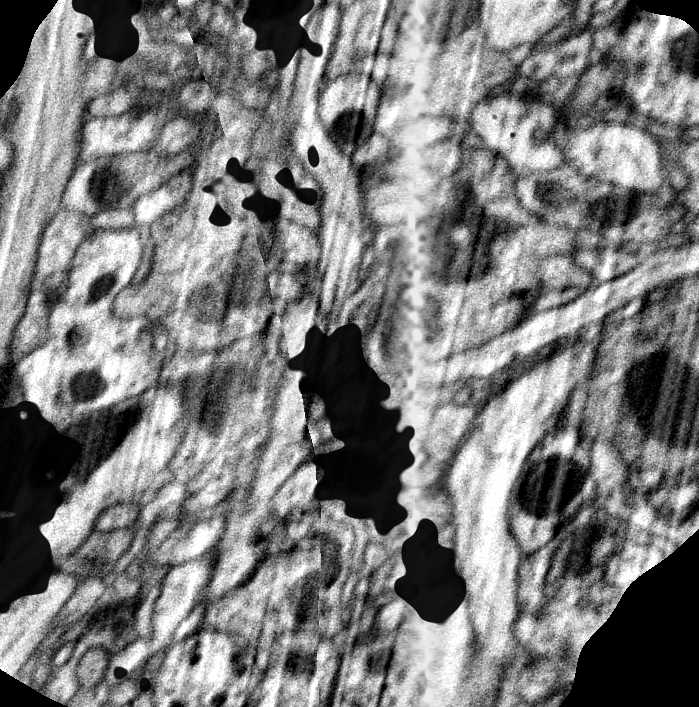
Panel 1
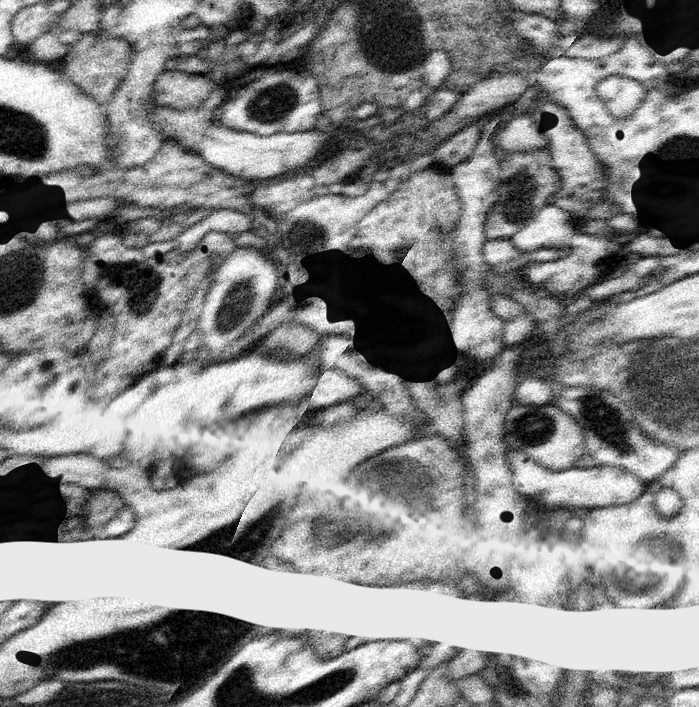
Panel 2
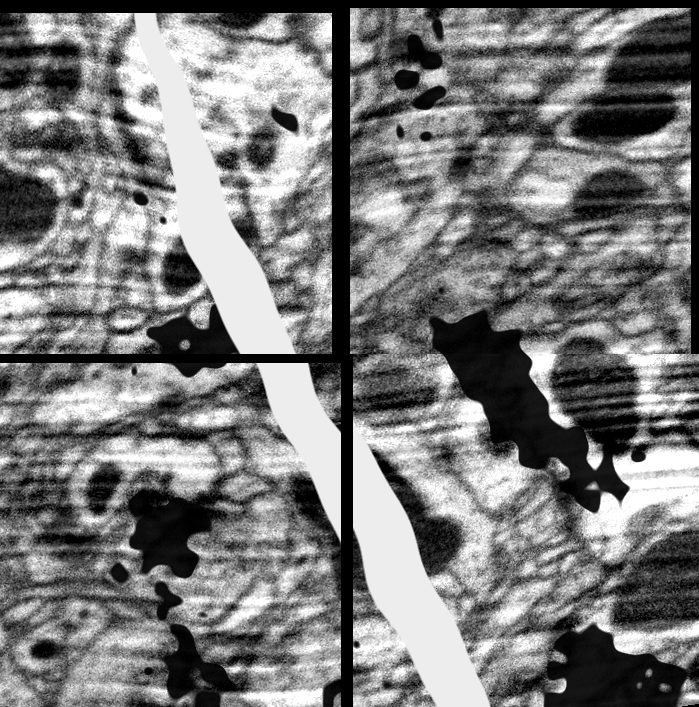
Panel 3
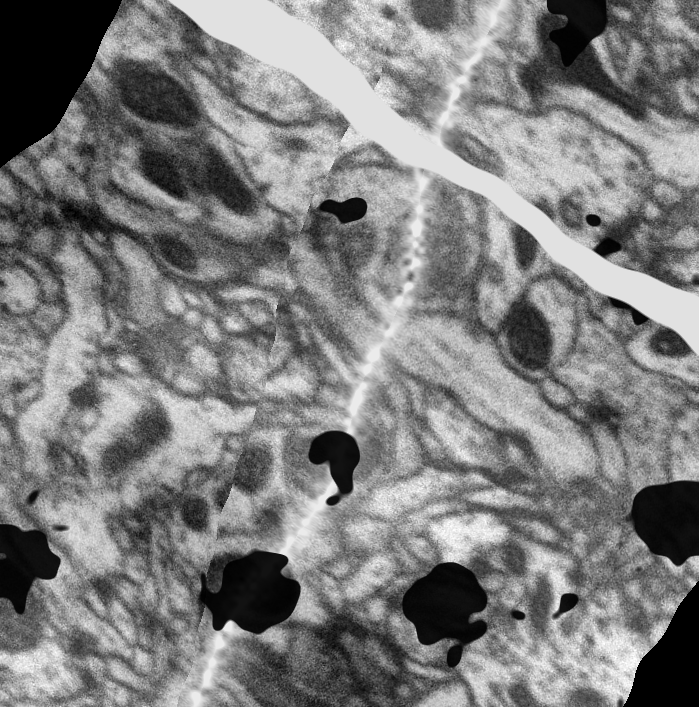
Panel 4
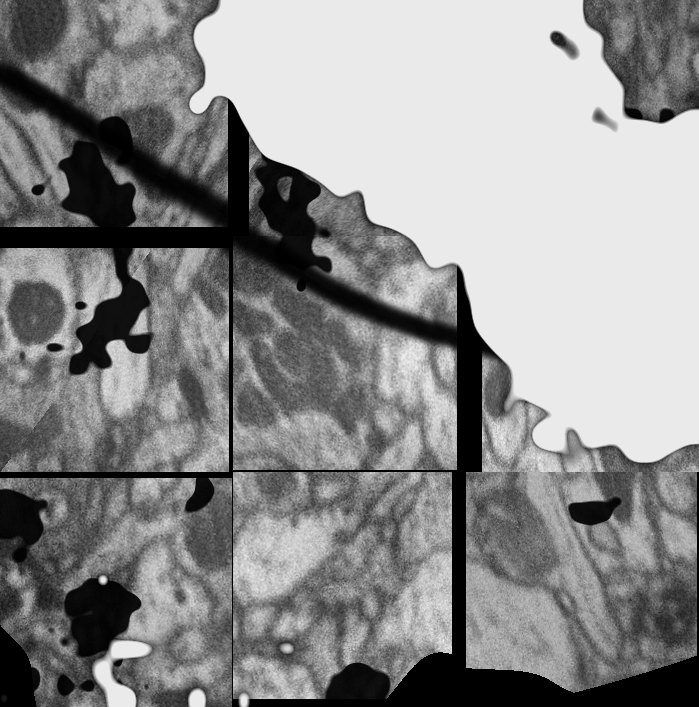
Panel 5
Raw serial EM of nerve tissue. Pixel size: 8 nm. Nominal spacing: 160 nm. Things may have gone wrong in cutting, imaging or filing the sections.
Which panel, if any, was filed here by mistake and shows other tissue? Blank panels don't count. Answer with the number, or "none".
none

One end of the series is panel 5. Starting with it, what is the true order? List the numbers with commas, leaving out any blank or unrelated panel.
5, 1, 2, 4, 3

